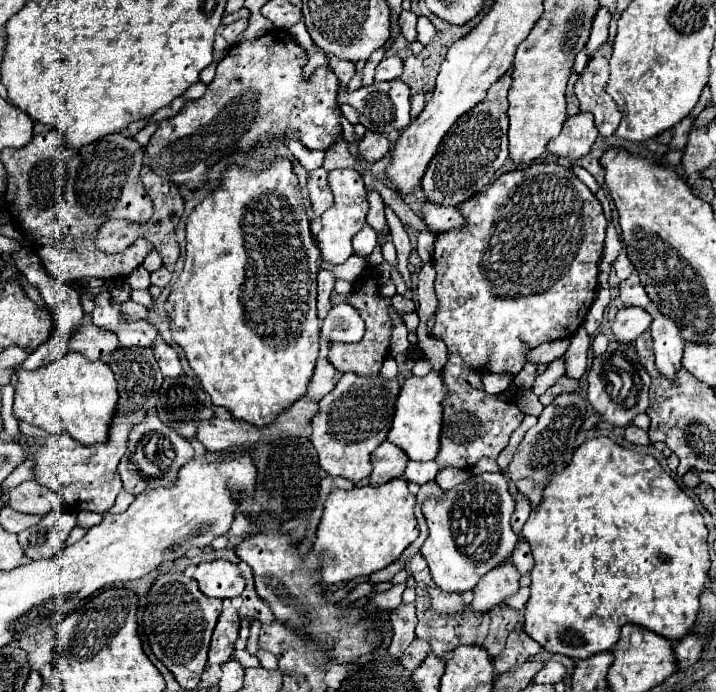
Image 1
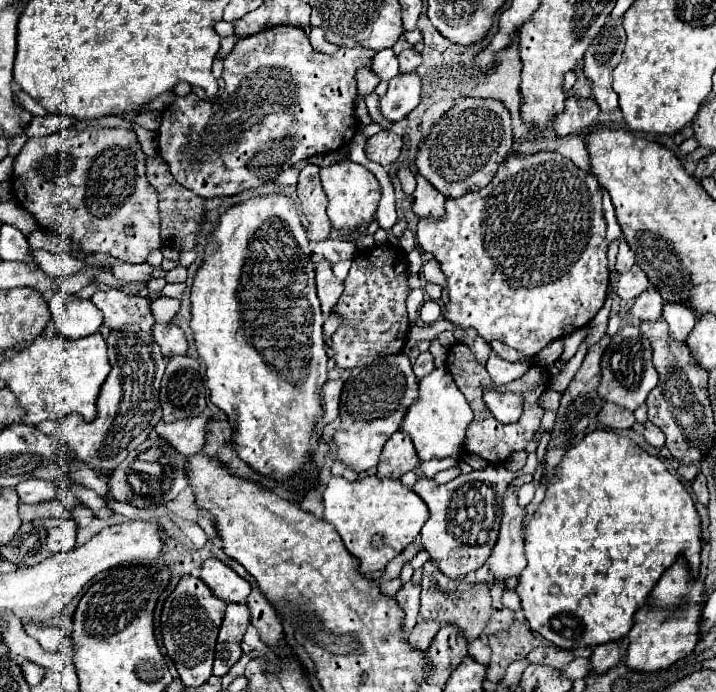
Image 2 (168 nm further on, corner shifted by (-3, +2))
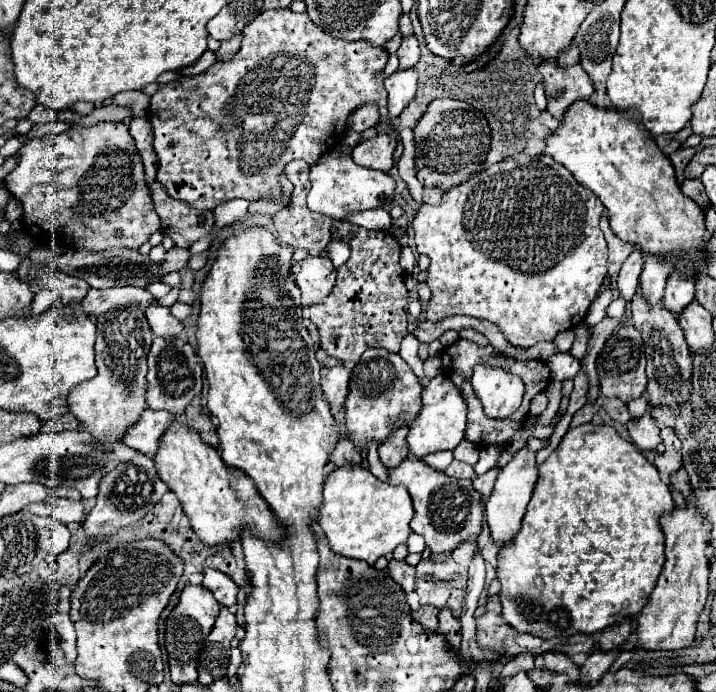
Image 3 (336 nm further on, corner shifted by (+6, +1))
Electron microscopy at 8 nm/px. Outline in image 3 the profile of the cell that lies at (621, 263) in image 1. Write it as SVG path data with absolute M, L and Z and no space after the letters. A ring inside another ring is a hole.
M601 216L601 230L603 230L605 240L607 240L607 244L609 244L609 270L607 270L607 274L613 278L613 276L621 270L621 264L623 264L625 258L633 252L635 246L629 244L629 242L623 242L621 238L617 238L617 236L611 232L607 216Z

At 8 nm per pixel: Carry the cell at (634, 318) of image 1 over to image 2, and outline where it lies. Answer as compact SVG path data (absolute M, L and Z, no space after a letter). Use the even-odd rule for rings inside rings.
M650 287L640 297L636 297L636 301L630 309L630 317L634 319L634 323L658 321L662 315L662 305L664 305L662 297L658 295L658 291L654 287Z

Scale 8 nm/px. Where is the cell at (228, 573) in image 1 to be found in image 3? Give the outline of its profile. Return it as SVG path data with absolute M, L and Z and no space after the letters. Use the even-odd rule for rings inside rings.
M207 568L203 572L203 586L213 592L213 596L217 598L217 602L221 606L227 606L229 608L237 600L237 592L239 592L237 584L229 576L225 576L223 572L219 572L219 570Z

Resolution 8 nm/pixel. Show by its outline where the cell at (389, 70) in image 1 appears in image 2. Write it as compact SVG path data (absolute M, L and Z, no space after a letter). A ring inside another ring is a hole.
M414 49L402 51L402 53L398 55L398 61L400 61L400 73L412 73L412 71L416 71L416 67L422 63L420 53L416 53Z

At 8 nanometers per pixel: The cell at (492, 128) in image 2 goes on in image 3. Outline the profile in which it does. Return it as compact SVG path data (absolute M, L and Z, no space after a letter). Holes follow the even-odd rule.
M439 98L427 106L427 112L415 124L413 140L415 172L421 184L449 190L469 180L471 174L479 172L489 152L491 130L485 116L471 104L453 98Z

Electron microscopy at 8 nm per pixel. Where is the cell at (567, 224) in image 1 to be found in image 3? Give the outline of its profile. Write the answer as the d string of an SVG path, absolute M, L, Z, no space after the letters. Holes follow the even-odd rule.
M515 154L515 156L505 158L499 164L493 164L491 168L487 168L483 172L473 174L465 184L455 186L449 192L445 192L439 206L427 206L427 204L421 206L421 210L417 212L417 216L413 220L415 248L419 254L427 254L431 258L431 264L427 268L427 284L429 284L433 296L431 296L427 312L425 312L427 320L437 322L451 314L463 314L463 316L489 320L503 330L503 334L507 336L511 346L519 346L519 348L535 346L541 340L555 340L555 336L559 332L575 328L585 318L585 314L587 314L591 302L595 300L599 286L603 284L603 278L607 274L607 244L605 244L603 232L599 228L601 214L603 214L601 200L591 190L581 186L567 168L563 168L551 156L545 156L545 154L539 154L539 156Z

